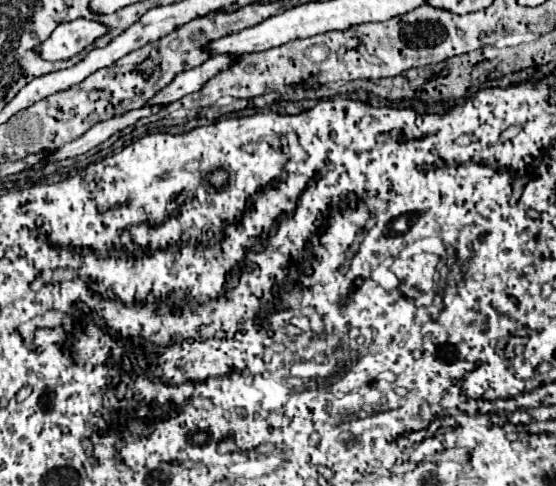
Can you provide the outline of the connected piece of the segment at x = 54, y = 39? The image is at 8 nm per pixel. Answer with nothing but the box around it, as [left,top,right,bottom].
[38,20,108,60]

